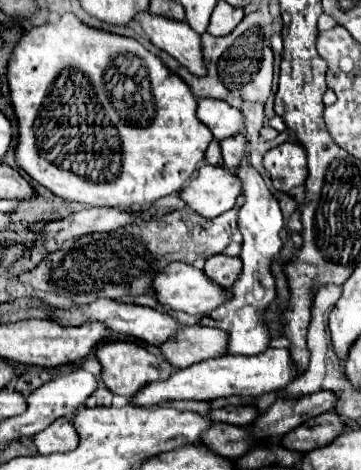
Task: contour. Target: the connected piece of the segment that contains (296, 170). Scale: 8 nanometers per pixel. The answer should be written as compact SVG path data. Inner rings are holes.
M284 142L264 154L264 168L272 178L272 186L280 192L288 192L294 186L302 186L306 178L306 154L300 144Z

